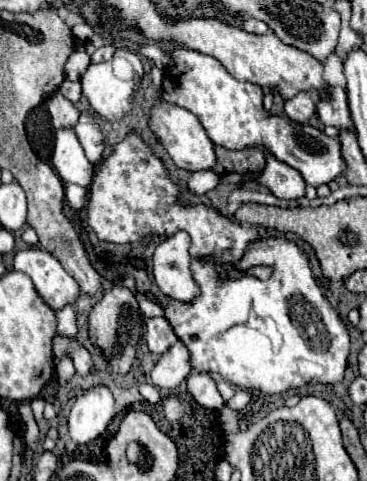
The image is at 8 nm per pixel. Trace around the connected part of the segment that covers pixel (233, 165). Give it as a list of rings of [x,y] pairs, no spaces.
[[[215,147],[217,165],[213,167],[215,173],[261,173],[265,169],[265,153],[261,149],[243,149],[243,151],[229,151],[223,147]]]

